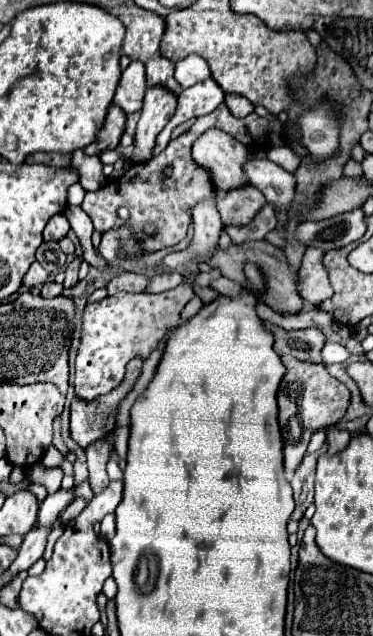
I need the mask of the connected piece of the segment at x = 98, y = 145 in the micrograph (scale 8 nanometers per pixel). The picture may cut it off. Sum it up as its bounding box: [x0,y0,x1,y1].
[84,104,126,156]

